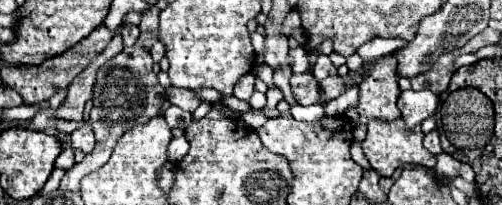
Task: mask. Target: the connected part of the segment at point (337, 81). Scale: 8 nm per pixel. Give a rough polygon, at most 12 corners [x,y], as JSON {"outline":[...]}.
{"outline":[[344,76],[322,80],[324,102],[334,100],[346,90]]}

